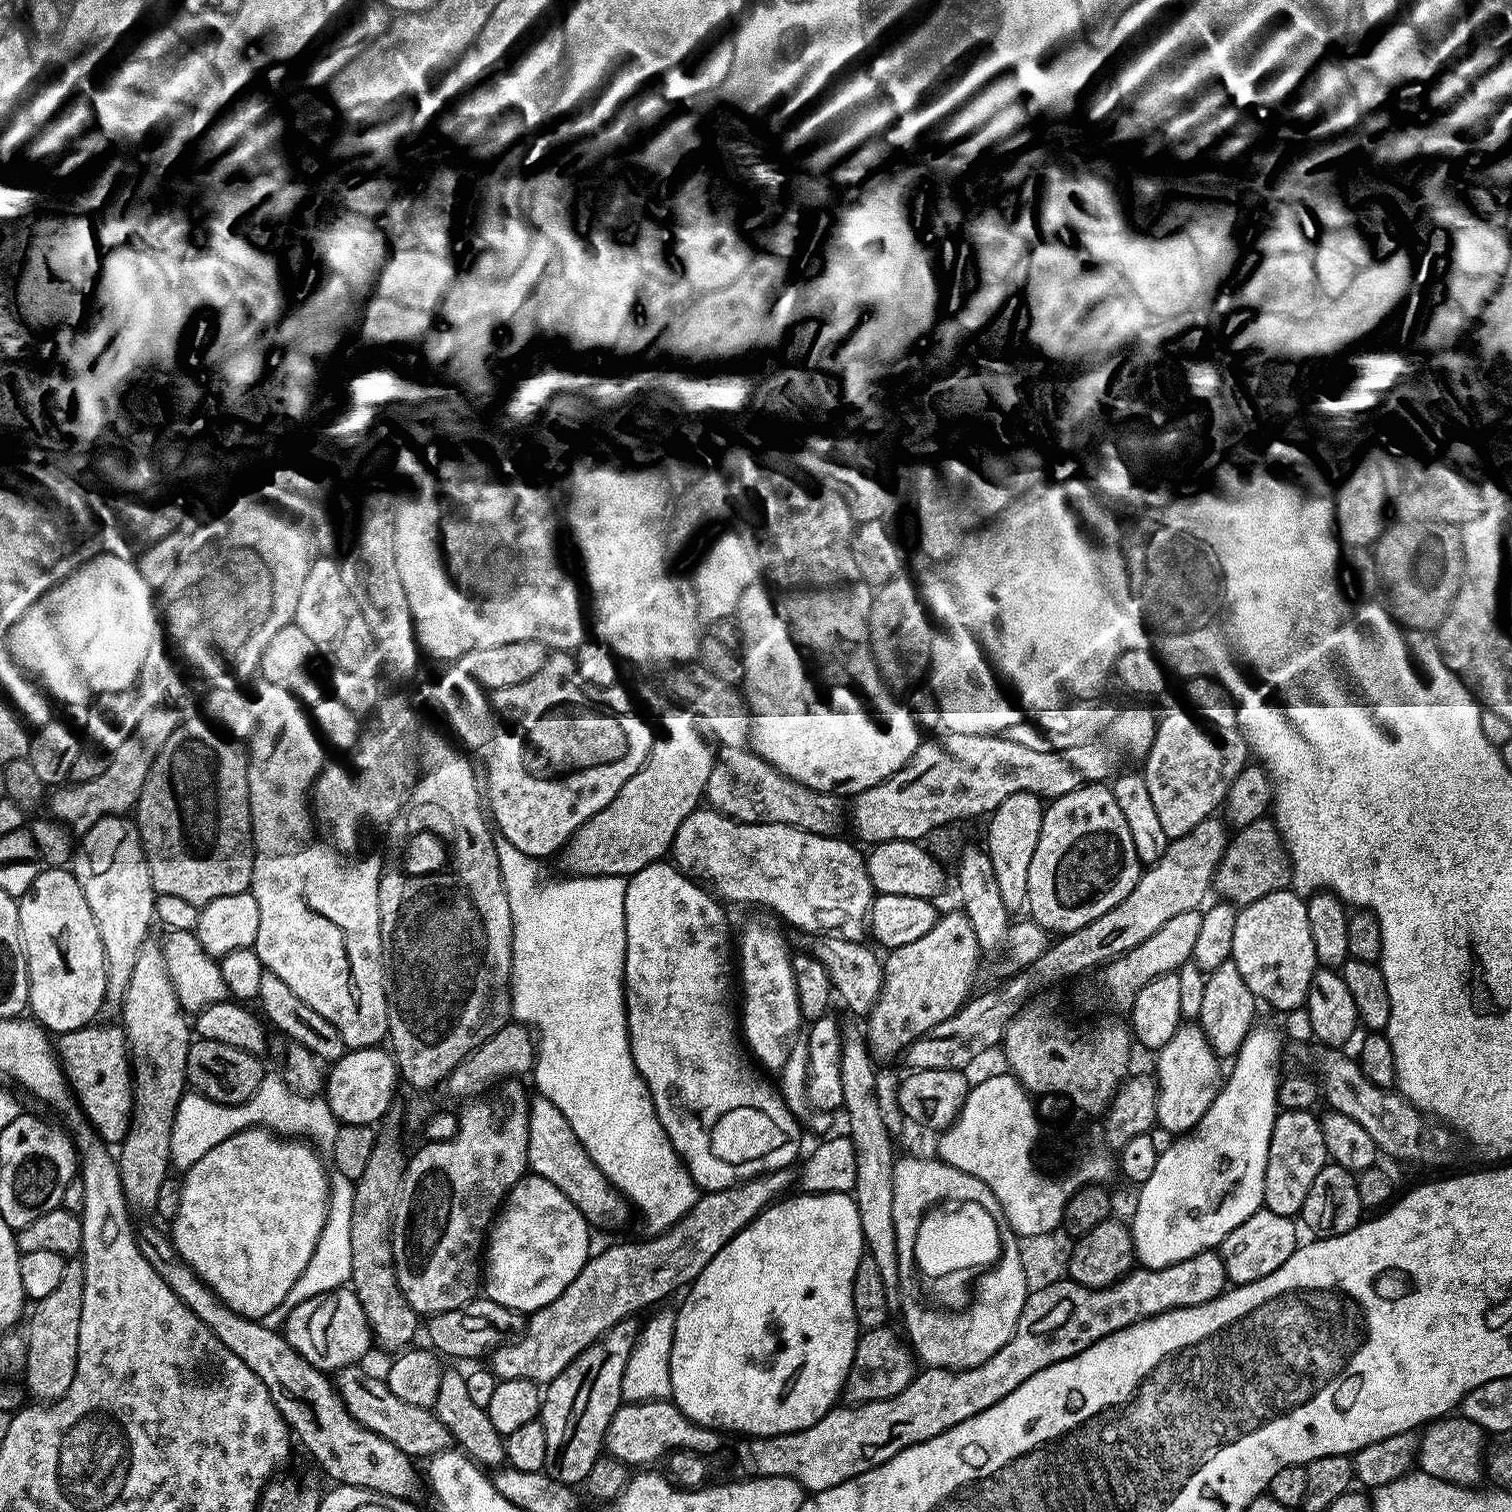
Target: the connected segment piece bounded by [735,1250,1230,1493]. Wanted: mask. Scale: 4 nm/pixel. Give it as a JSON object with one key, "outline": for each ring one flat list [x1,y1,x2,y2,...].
{"outline":[[1209,1250,1194,1254,1194,1258,1186,1258,1182,1262,1174,1262,1165,1268,1137,1267,1123,1278,1111,1284,1108,1288,1095,1290,1076,1284,1070,1278,1063,1278,1044,1290,1029,1292,1022,1314,1016,1323,1016,1333,986,1362,976,1368,953,1370,950,1368,925,1367,924,1372,917,1371,911,1384,906,1386,894,1398,886,1398,869,1404,855,1406,833,1407,814,1426,803,1428,797,1432,787,1432,777,1436,754,1436,736,1448,736,1476,740,1478,794,1478,809,1493,821,1492,827,1488,838,1486,847,1480,855,1480,858,1474,866,1474,866,1470,882,1466,894,1454,906,1450,915,1444,926,1442,954,1426,958,1422,966,1422,966,1418,974,1418,974,1414,982,1414,982,1410,990,1410,1006,1394,1018,1390,1026,1378,1038,1374,1038,1370,1046,1370,1046,1366,1054,1366,1066,1358,1076,1356,1086,1350,1094,1342,1122,1330,1126,1326,1145,1320,1148,1316,1157,1316,1175,1308,1198,1306,1202,1302,1210,1302,1218,1298,1229,1287,1230,1281,1226,1274,1224,1260,1219,1251]]}

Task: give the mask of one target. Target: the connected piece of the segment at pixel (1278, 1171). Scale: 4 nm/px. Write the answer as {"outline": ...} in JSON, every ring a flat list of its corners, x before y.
{"outline":[[1308,1110,1281,1111,1272,1127,1270,1154,1266,1158,1263,1207,1274,1214,1299,1217,1306,1194,1310,1194,1310,1186,1314,1186,1314,1178,1318,1178,1325,1164,1329,1163,1320,1121,1312,1114]]}

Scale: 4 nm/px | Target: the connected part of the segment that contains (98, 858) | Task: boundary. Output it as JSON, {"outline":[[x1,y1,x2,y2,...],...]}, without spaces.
{"outline":[[123,815,104,816,94,826,79,837,70,860,70,871,76,875,78,886,82,886,82,894,86,894,86,906,90,906,90,914,94,914,95,925,98,926,99,938,102,939,104,951,104,969,106,970,106,994,104,1008,119,1009,124,1002,126,986,130,986,130,973,134,970,134,962,138,960,140,947,149,937,148,927,154,924,157,893,152,891,152,879,148,863,144,857,144,848,140,845,140,829,131,819]]}

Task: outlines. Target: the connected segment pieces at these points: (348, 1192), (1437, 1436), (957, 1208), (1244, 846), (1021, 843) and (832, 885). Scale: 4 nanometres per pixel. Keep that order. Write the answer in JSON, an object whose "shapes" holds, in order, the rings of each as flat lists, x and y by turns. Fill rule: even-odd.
{"shapes":[[[333,1171,330,1176,330,1187,328,1189,328,1217,324,1223,322,1234,314,1246,314,1254,310,1254,310,1262,306,1270,294,1282,290,1293,286,1298,267,1316,269,1325,283,1325,287,1315,299,1303,305,1302,308,1298,322,1294,324,1291,332,1291,335,1288,343,1288,351,1281,352,1267,350,1266,350,1214,354,1214,354,1190,356,1185,350,1178]],[[1459,1414,1433,1420,1419,1433,1416,1449,1416,1464,1419,1471,1434,1478,1442,1478,1451,1484,1476,1486,1486,1476,1486,1433,1474,1422]],[[948,1198,922,1210,912,1238,912,1252,916,1264,926,1270,920,1274,942,1274,952,1268,1004,1258,1006,1250,1002,1230,994,1230,994,1222,980,1202,970,1198]],[[1271,819,1255,820,1250,826,1235,829,1231,833,1228,845,1224,848,1222,858,1216,867,1216,873,1212,875,1210,885,1213,893,1217,892,1221,901,1233,906,1243,906,1250,902,1258,902,1258,898,1266,898,1266,894,1285,891,1292,882,1292,861,1288,859,1288,851,1284,849,1284,843,1280,837,1280,831,1276,829]],[[1015,792,1006,798,987,817,988,844,986,851,990,866,994,866,994,879,998,882,998,891,1004,907,1014,910,1023,905,1028,898,1028,867,1030,858,1034,858,1034,846,1038,846,1038,834,1042,830,1042,818,1045,805,1041,797,1029,792]],[[708,806,697,807,678,826,670,849,671,863,685,876,697,881,709,880,711,891,721,901,732,904,765,904,774,908,788,924,811,934,841,936,847,940,863,941,866,936,864,921,874,895,872,884,864,870,863,857,844,840,835,835,819,836,794,826,781,824,742,824,723,816]]]}

